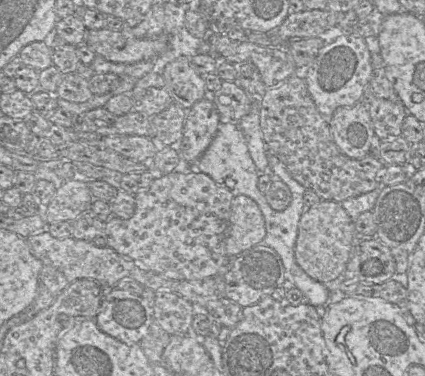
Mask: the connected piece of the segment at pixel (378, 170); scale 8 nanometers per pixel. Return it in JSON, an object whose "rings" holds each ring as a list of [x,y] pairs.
{"rings":[[[292,75],[290,76],[288,79],[286,79],[285,81],[283,81],[282,83],[280,83],[279,85],[277,86],[274,86],[272,88],[267,88],[266,91],[265,91],[265,94],[263,95],[262,97],[262,100],[261,100],[261,109],[260,109],[260,126],[261,126],[261,130],[262,130],[262,133],[263,133],[263,138],[264,138],[264,142],[265,142],[265,145],[266,145],[266,149],[268,151],[268,154],[270,156],[274,156],[276,157],[280,162],[282,162],[284,164],[284,166],[286,167],[287,171],[289,172],[289,174],[299,183],[301,184],[306,190],[312,190],[314,191],[320,198],[321,200],[325,200],[325,201],[334,201],[334,202],[338,202],[338,203],[342,203],[343,201],[347,200],[347,199],[350,199],[350,198],[354,198],[354,197],[357,197],[357,196],[360,196],[360,195],[363,195],[363,194],[366,194],[368,192],[371,192],[373,190],[376,190],[376,189],[381,189],[382,187],[386,187],[386,186],[381,186],[381,180],[382,180],[382,177],[385,173],[385,165],[384,163],[378,159],[378,158],[375,158],[375,157],[372,157],[370,155],[364,157],[363,159],[352,159],[348,156],[346,156],[345,154],[343,154],[339,149],[338,147],[336,146],[335,142],[334,142],[334,139],[333,139],[333,136],[332,136],[332,133],[331,133],[331,130],[330,130],[330,127],[329,127],[329,123],[328,123],[328,119],[327,118],[324,118],[320,112],[318,111],[311,95],[309,94],[309,91],[307,89],[307,85],[305,83],[305,79],[301,79],[299,77],[297,77],[296,75]]]}

